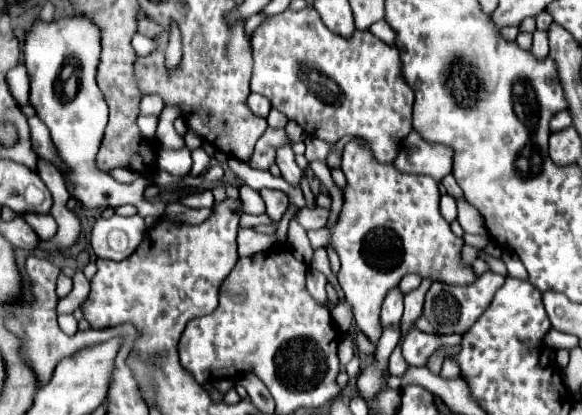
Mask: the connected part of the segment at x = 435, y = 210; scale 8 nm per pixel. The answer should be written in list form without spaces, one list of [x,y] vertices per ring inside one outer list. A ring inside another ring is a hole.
[[[347,143],[341,159],[341,171],[345,173],[347,185],[343,189],[343,207],[339,219],[329,229],[329,247],[333,247],[341,259],[339,285],[345,293],[345,299],[353,307],[355,325],[359,331],[371,339],[373,343],[381,337],[381,303],[385,293],[399,285],[401,277],[415,271],[421,277],[435,277],[437,281],[463,285],[475,279],[471,267],[459,263],[459,251],[463,247],[463,239],[455,237],[449,223],[439,213],[439,183],[433,177],[423,175],[407,175],[399,173],[393,165],[379,163],[369,145],[361,147],[359,143]]]

